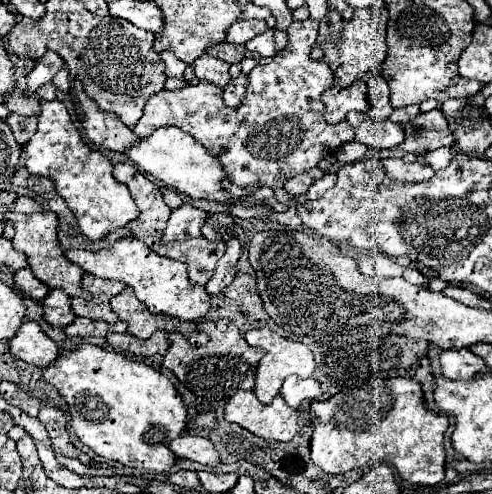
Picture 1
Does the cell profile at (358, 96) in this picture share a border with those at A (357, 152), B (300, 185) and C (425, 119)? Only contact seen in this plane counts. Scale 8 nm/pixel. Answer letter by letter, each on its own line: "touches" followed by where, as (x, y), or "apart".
A: apart
B: apart
C: apart

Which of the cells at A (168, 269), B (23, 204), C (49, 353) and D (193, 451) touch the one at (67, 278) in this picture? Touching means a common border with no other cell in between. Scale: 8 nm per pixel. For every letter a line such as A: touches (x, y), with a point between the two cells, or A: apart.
A: touches (72, 262)
B: touches (25, 212)
C: apart
D: apart

